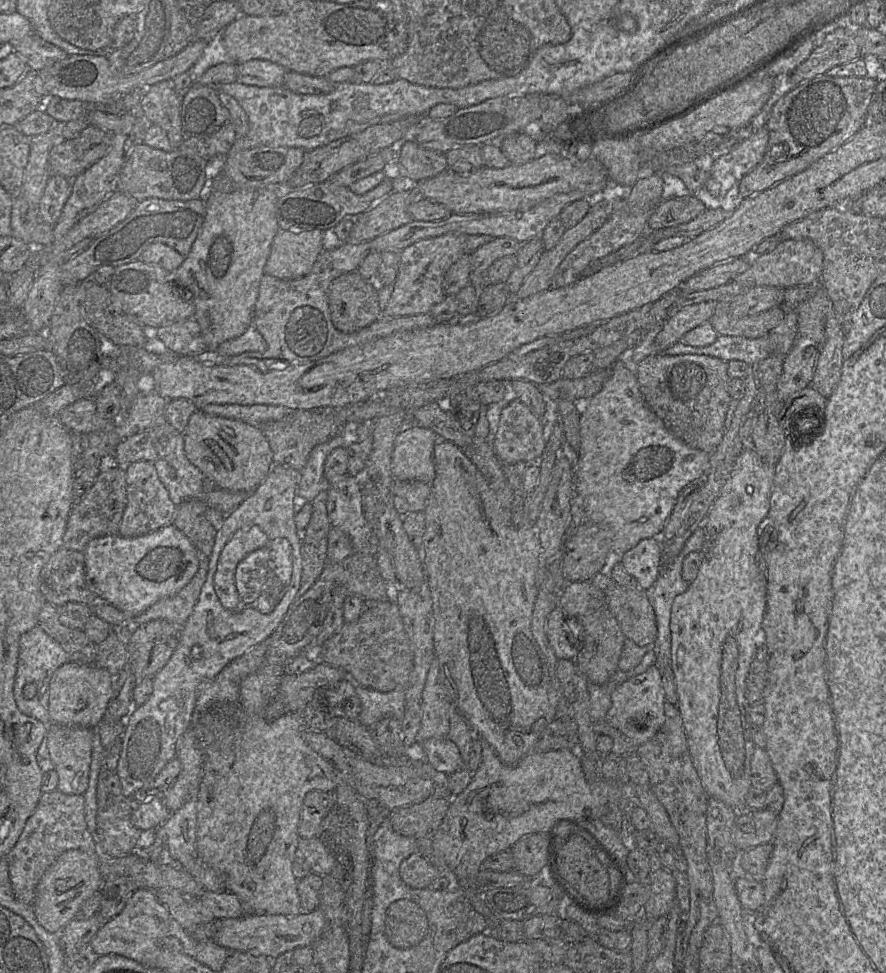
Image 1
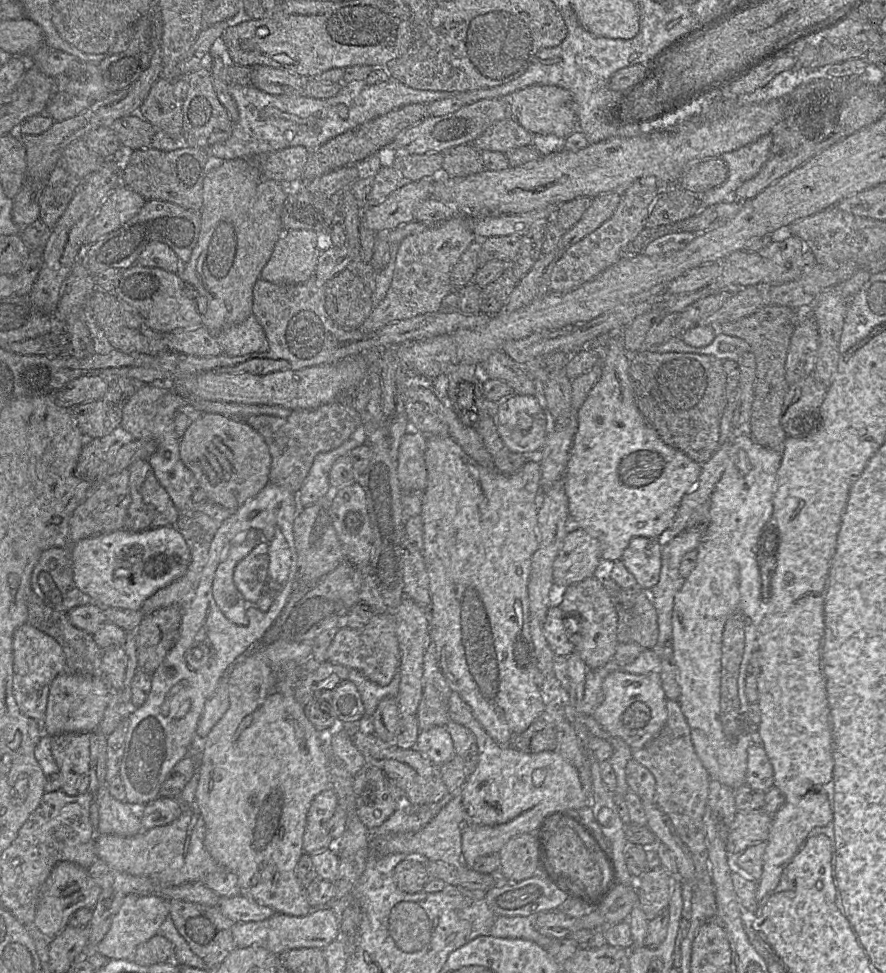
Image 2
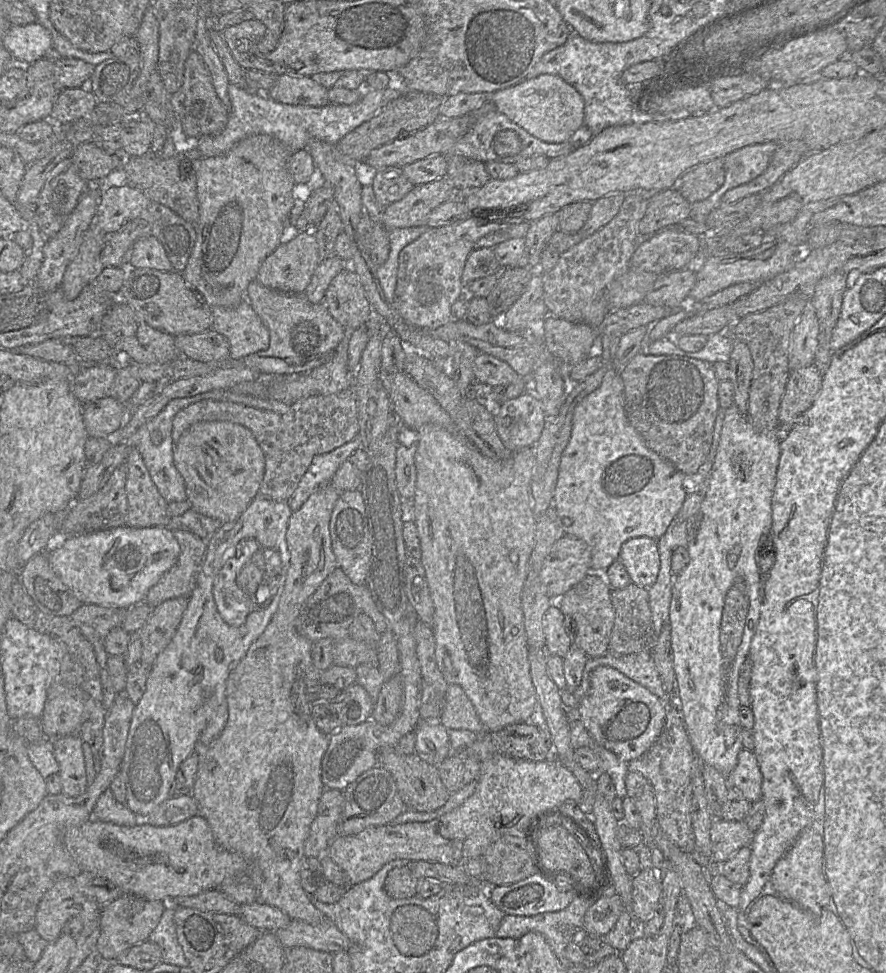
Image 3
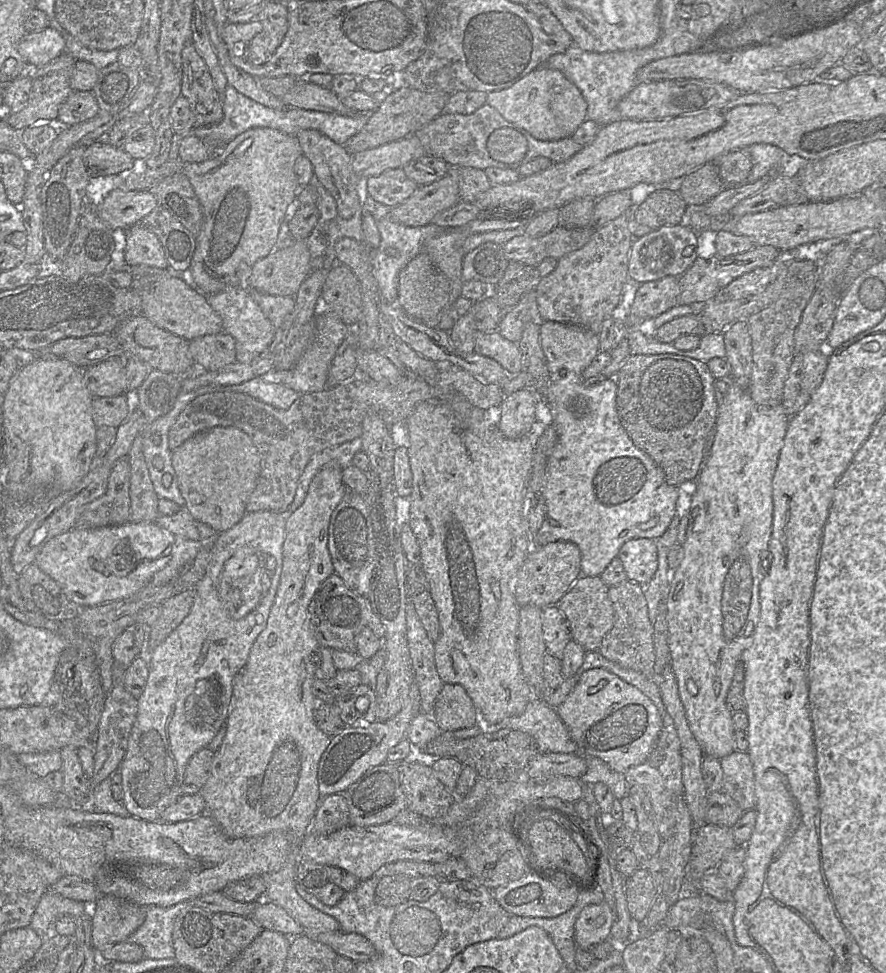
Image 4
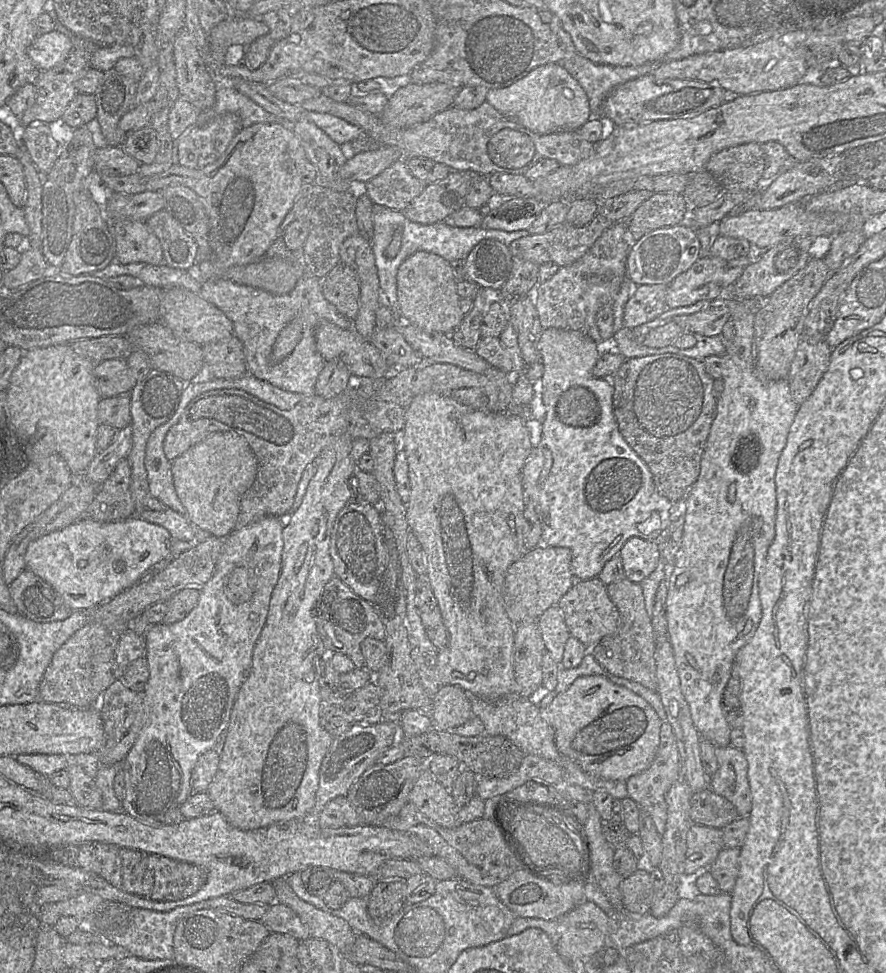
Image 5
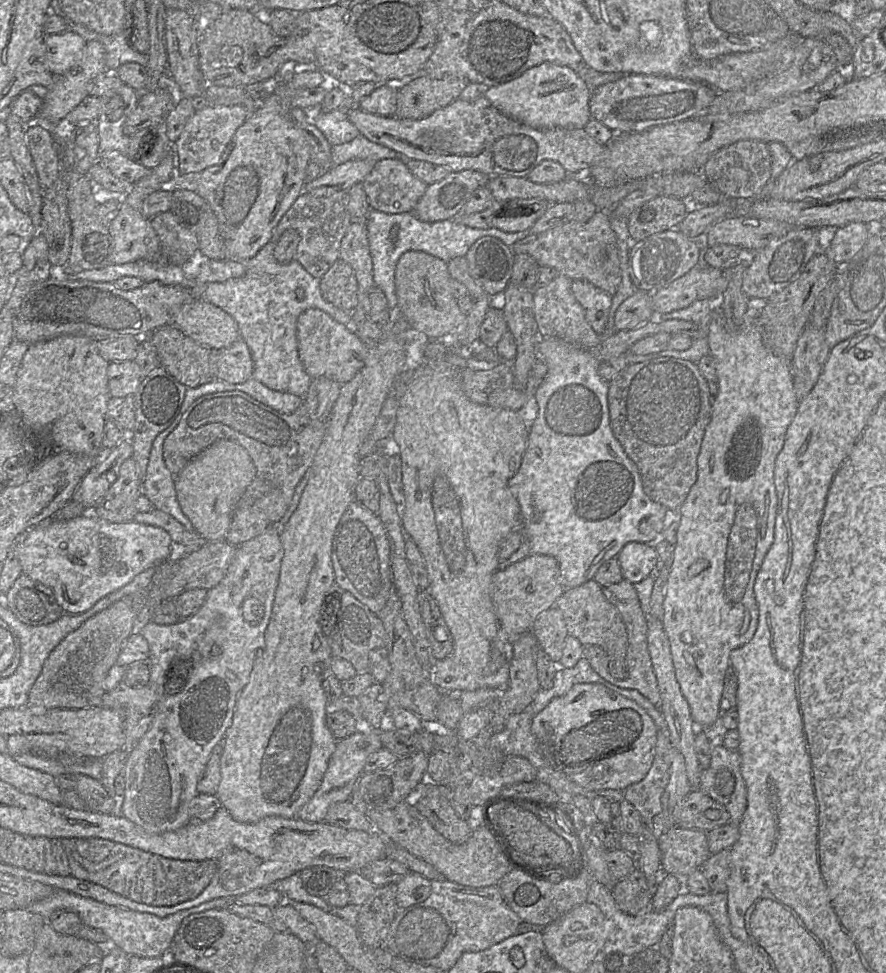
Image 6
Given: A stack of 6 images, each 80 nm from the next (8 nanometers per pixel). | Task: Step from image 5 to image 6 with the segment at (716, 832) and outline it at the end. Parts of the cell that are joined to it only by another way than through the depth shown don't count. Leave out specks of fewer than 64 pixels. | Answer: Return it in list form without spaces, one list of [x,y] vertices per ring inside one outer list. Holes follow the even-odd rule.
[[[673,827],[658,832],[658,842],[662,873],[687,877],[711,856],[707,832],[702,830]]]

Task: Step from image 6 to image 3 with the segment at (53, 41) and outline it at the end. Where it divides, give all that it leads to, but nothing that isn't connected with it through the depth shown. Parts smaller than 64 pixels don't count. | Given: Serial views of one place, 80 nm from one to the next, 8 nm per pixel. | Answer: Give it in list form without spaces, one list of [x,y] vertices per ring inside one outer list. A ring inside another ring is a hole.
[[[37,22],[11,25],[3,38],[3,45],[12,57],[28,64],[52,53],[51,33]]]

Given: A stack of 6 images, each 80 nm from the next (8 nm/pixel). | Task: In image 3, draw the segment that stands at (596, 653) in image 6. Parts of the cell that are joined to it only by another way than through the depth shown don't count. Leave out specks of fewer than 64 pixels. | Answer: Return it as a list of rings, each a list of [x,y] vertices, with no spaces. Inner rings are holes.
[[[630,583],[624,588],[611,589],[611,601],[614,608],[614,625],[611,631],[609,653],[619,656],[650,651],[655,643],[655,630],[649,605],[647,588]]]

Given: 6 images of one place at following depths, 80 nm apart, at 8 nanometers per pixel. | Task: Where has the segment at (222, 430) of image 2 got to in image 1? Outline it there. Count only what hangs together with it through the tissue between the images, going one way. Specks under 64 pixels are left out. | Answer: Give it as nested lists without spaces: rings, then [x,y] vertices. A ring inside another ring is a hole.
[[[198,409],[190,417],[183,438],[188,460],[221,489],[253,492],[273,466],[270,445],[260,428],[240,420],[209,415]]]

